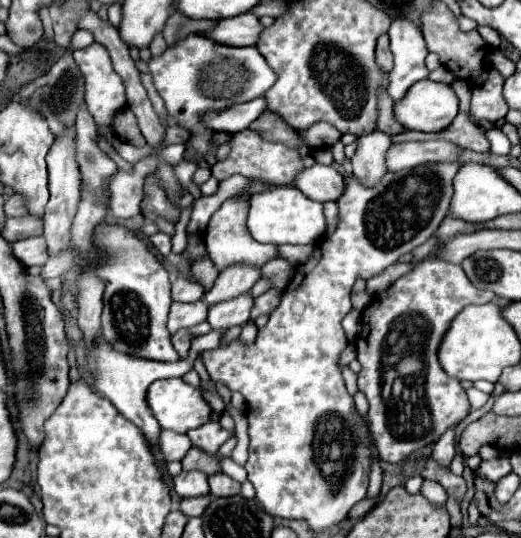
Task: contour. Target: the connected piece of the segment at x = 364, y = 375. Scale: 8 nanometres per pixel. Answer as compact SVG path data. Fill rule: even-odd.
M428 258L364 308L362 332L356 340L356 360L362 364L358 390L364 392L370 404L370 430L380 460L390 464L404 462L420 448L436 444L448 428L468 416L466 390L440 368L436 350L452 318L464 306L484 304L492 298L494 292L472 286L460 266ZM390 378L396 378L392 386Z

